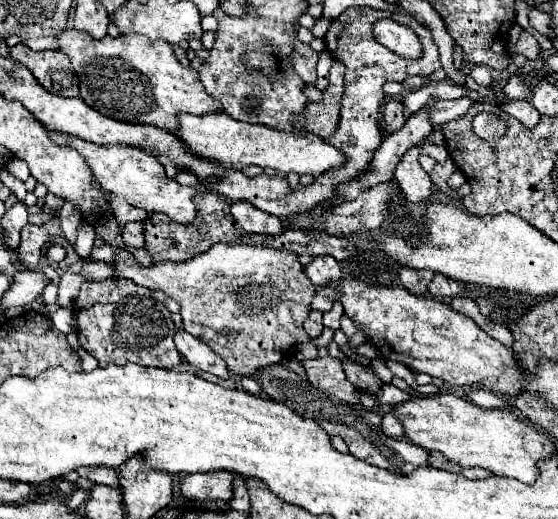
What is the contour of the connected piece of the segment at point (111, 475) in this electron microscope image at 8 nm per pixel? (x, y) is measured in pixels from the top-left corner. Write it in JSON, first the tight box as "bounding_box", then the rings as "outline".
{"bounding_box":[77,468,119,488],"outline":[[[79,468],[77,472],[79,472],[79,476],[93,480],[95,484],[109,484],[113,488],[119,486],[117,470],[113,470],[113,468]]]}

